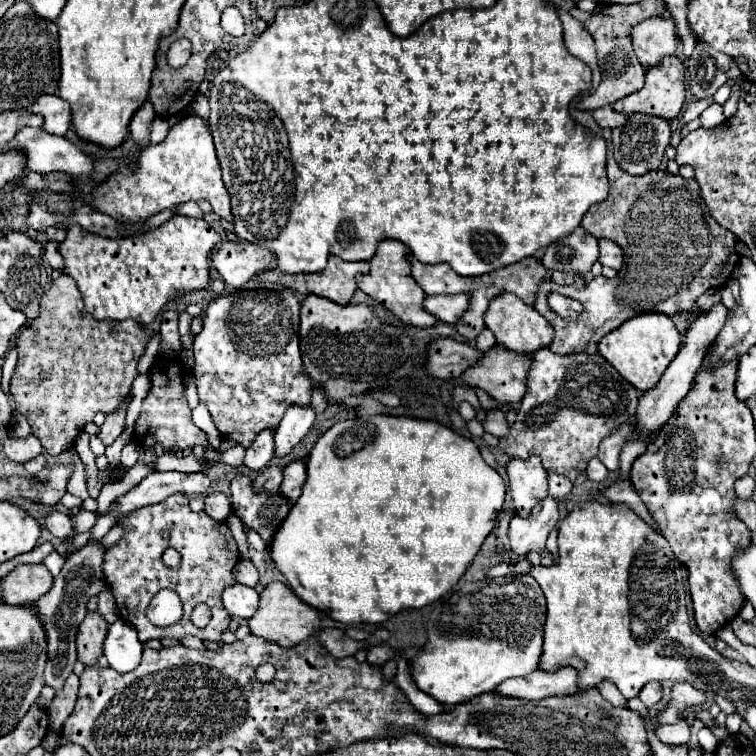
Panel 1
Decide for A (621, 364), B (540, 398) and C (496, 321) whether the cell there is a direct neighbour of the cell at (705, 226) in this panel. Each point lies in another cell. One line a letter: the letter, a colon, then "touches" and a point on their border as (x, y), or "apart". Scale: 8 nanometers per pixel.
A: touches (629, 319)
B: touches (572, 352)
C: touches (547, 320)

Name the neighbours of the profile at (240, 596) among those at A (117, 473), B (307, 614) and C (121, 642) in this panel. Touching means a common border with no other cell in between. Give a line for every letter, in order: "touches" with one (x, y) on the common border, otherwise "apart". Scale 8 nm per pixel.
A: apart
B: touches (257, 607)
C: apart

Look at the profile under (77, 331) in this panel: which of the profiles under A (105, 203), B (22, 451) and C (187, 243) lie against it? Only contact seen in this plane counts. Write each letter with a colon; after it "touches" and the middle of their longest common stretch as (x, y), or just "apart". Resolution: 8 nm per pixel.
A: apart
B: touches (39, 440)
C: touches (90, 313)

